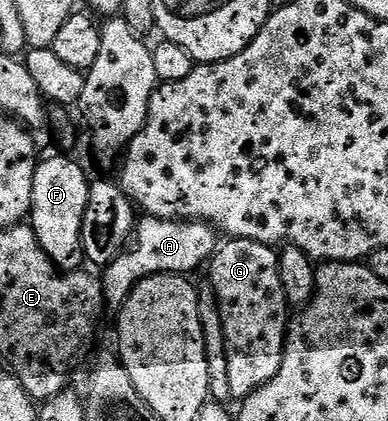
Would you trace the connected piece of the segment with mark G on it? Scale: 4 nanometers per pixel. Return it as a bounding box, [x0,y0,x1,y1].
[210,238,290,400]

